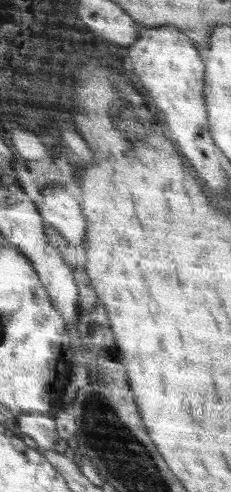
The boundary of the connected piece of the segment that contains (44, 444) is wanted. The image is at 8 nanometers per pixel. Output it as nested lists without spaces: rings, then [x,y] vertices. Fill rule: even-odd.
[[[32,412],[18,418],[18,431],[41,450],[54,450],[60,442],[55,415]]]

